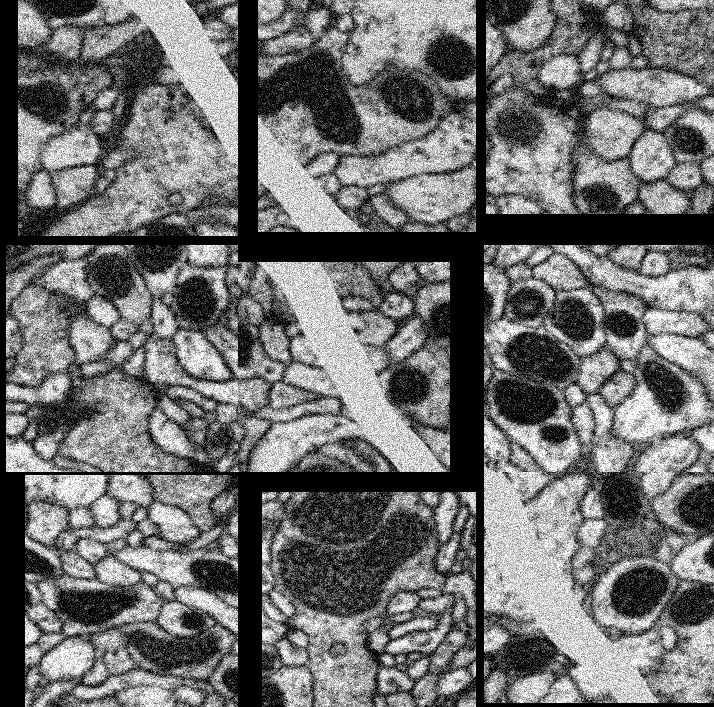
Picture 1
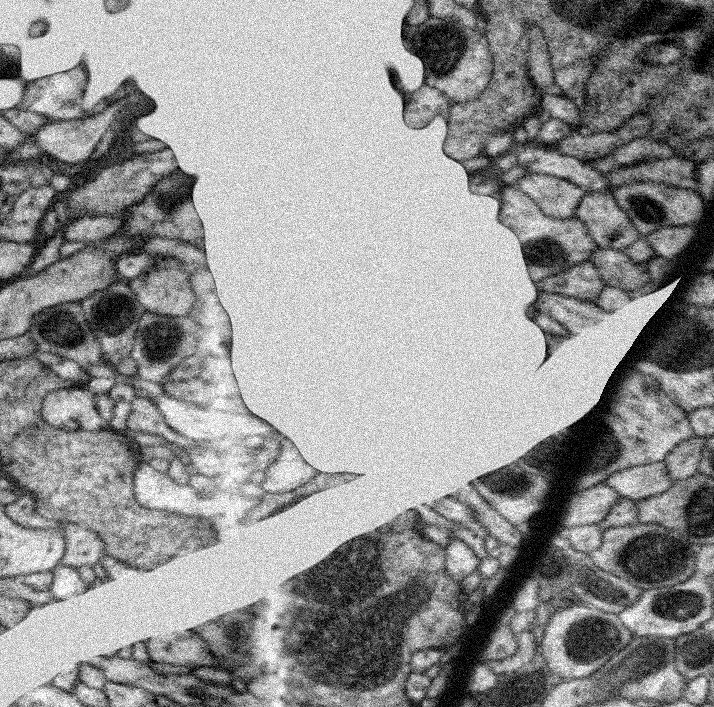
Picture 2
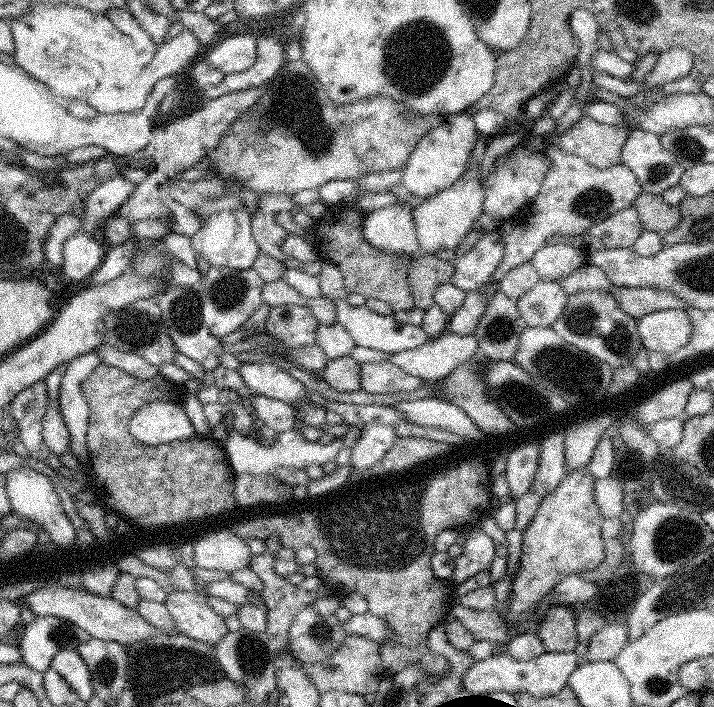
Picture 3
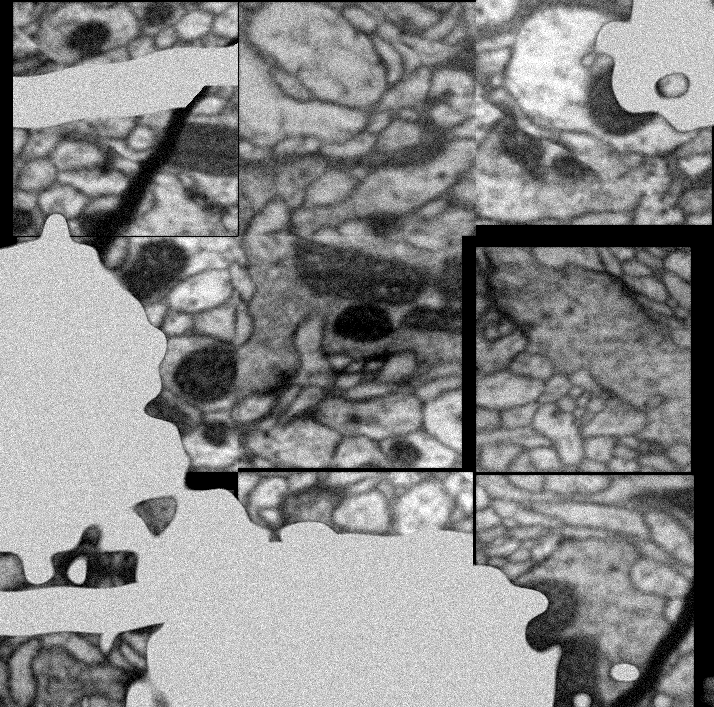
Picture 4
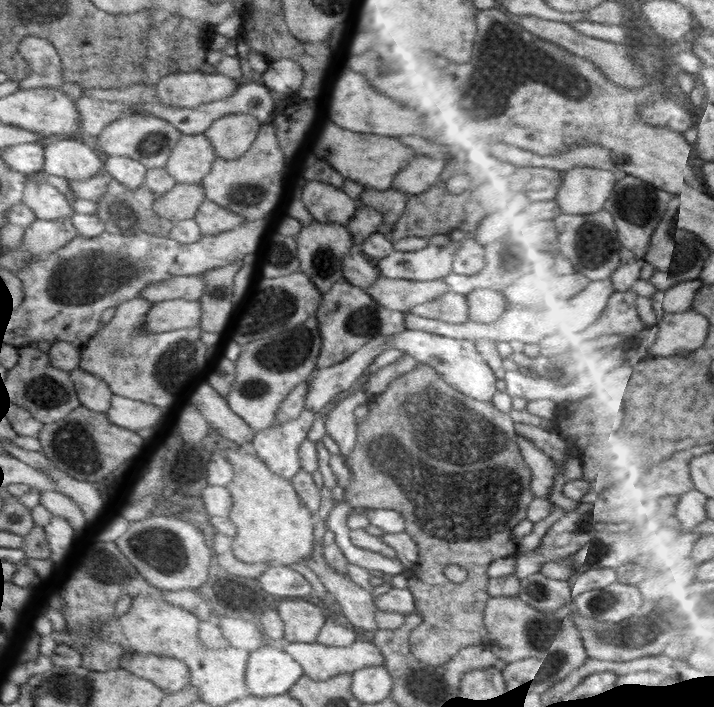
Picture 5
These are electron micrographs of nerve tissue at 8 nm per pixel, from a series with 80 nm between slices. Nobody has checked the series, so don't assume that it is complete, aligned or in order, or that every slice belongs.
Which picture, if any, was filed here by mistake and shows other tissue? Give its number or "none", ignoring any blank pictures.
none

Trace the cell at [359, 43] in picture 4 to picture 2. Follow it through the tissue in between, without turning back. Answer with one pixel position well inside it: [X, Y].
[14, 56]

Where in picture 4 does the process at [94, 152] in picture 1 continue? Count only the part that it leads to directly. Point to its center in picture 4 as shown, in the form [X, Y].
[335, 187]

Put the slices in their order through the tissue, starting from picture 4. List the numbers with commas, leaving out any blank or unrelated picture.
4, 3, 2, 5, 1

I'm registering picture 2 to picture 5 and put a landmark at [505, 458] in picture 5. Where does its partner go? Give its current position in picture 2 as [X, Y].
[297, 603]

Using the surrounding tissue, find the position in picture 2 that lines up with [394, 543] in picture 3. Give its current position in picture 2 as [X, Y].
[368, 665]

